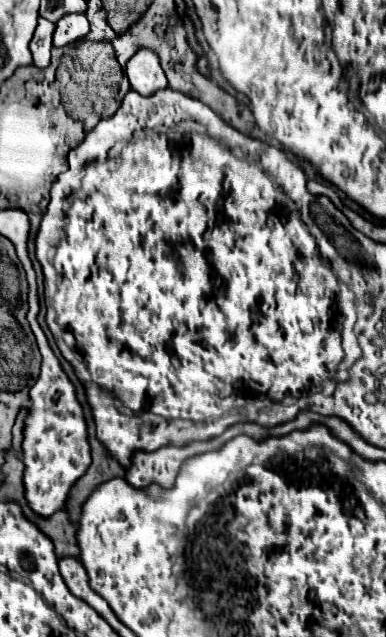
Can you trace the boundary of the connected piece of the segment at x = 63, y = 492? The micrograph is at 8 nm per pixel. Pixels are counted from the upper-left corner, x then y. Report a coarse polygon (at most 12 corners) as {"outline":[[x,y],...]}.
{"outline":[[44,333],[24,487],[44,517],[90,465],[84,409]]}

